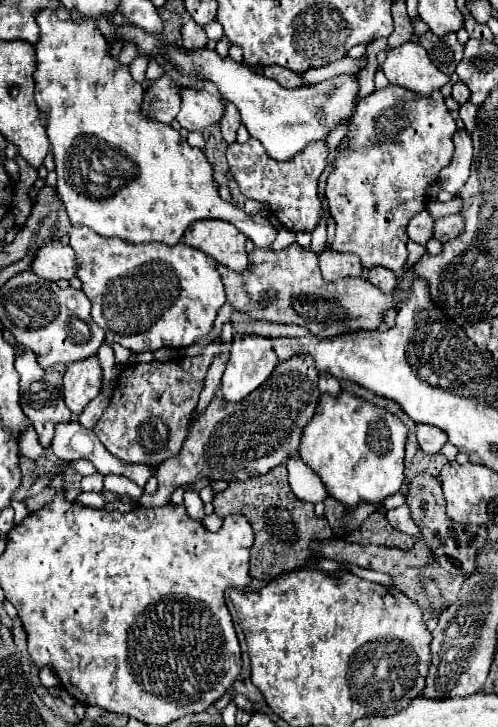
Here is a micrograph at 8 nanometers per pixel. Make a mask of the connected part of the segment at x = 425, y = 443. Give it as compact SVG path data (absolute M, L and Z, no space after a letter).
M417 424L417 442L427 454L437 454L449 440L441 428L431 424Z

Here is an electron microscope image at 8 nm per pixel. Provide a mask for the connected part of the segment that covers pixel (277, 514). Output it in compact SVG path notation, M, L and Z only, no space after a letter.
M279 464L279 468L271 468L271 472L263 476L255 476L245 482L231 482L223 492L213 498L215 514L225 518L227 514L245 514L255 530L255 544L251 548L251 560L261 566L261 580L271 580L283 572L297 570L305 566L309 560L319 560L309 544L323 542L333 538L333 530L323 516L315 514L315 506L309 502L301 502L289 488L287 468Z

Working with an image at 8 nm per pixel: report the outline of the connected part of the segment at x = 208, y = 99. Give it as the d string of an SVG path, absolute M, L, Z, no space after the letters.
M191 90L181 92L181 108L177 114L177 122L181 128L195 132L203 130L209 124L219 122L223 116L223 104L219 96L213 96L205 90Z

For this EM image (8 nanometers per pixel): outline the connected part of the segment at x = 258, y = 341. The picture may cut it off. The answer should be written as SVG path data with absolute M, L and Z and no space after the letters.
M235 334L233 344L231 344L231 356L229 356L223 380L221 380L223 400L227 400L227 402L243 400L247 394L251 394L255 388L259 388L259 384L263 384L263 380L267 380L267 376L275 370L277 362L279 362L279 358L273 350L273 344L267 340L267 336Z

